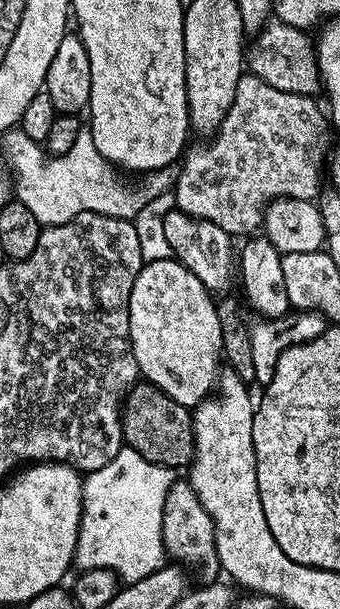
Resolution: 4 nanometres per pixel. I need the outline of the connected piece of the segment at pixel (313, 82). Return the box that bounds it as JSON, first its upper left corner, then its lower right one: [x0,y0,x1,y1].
[246,21,322,96]

